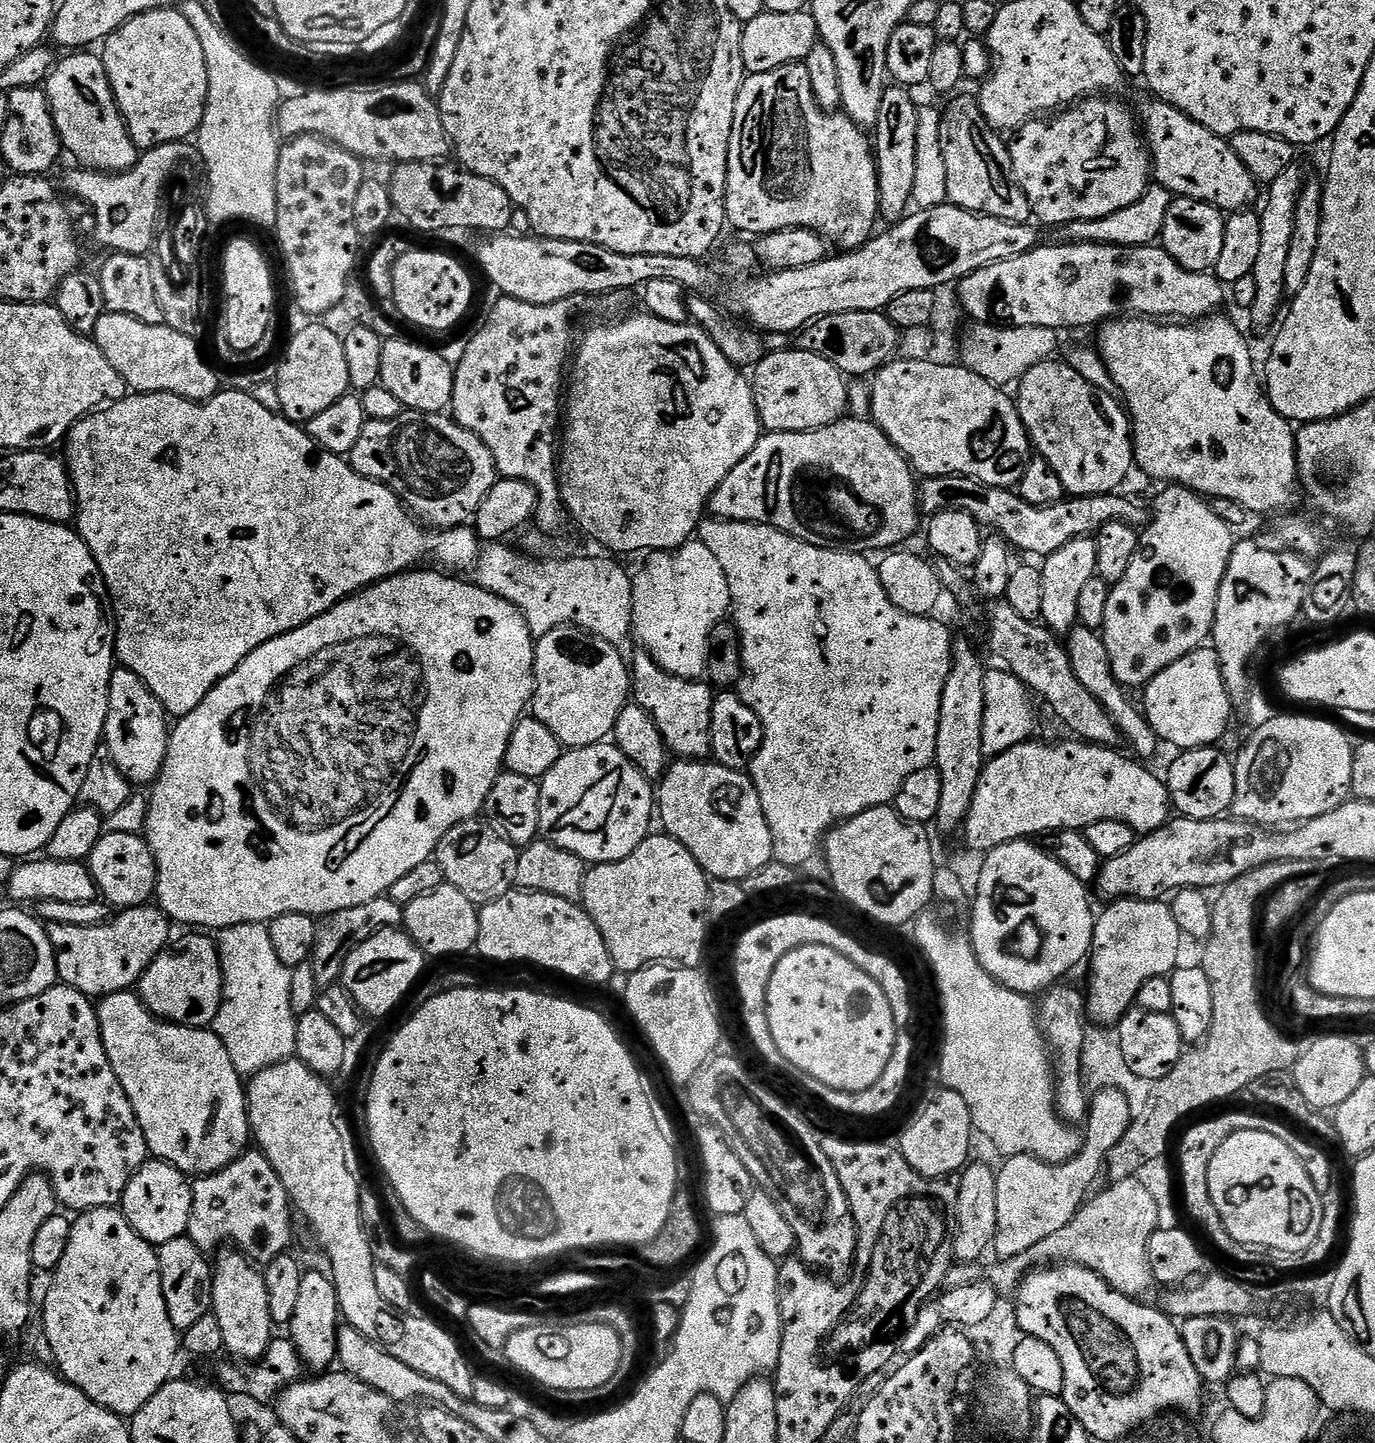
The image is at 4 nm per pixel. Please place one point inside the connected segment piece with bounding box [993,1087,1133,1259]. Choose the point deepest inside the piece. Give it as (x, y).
(1035, 1199)

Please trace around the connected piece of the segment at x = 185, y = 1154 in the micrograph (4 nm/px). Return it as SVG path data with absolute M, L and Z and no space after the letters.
M132 990L103 997L95 1009L106 1058L133 1106L149 1153L192 1178L209 1176L237 1160L250 1144L246 1084L216 1033L208 1028L169 1024L153 1016Z

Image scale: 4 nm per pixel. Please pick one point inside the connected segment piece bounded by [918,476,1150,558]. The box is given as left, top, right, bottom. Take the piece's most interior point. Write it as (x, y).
(1040, 530)

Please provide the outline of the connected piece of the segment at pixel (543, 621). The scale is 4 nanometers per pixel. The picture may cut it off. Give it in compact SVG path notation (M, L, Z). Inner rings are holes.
M492 542L481 551L471 569L471 579L482 590L490 590L490 594L498 594L498 598L506 598L526 618L533 637L539 638L550 634L555 628L569 626L580 628L591 636L602 638L617 646L629 639L632 632L632 576L620 564L615 564L607 555L604 556L572 556L569 560L548 560L549 558L533 558L518 550L515 552L504 542Z

